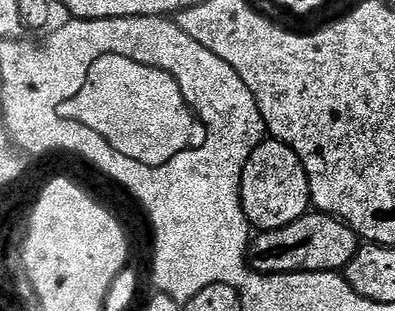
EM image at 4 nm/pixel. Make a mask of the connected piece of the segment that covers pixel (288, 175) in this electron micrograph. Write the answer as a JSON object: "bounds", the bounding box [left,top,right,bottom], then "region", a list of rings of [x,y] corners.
{"bounds":[240,140,310,232],"region":[[[261,140],[242,170],[240,197],[246,218],[253,229],[269,232],[302,218],[309,211],[310,197],[306,170],[298,154],[294,154],[294,150],[281,140]]]}

